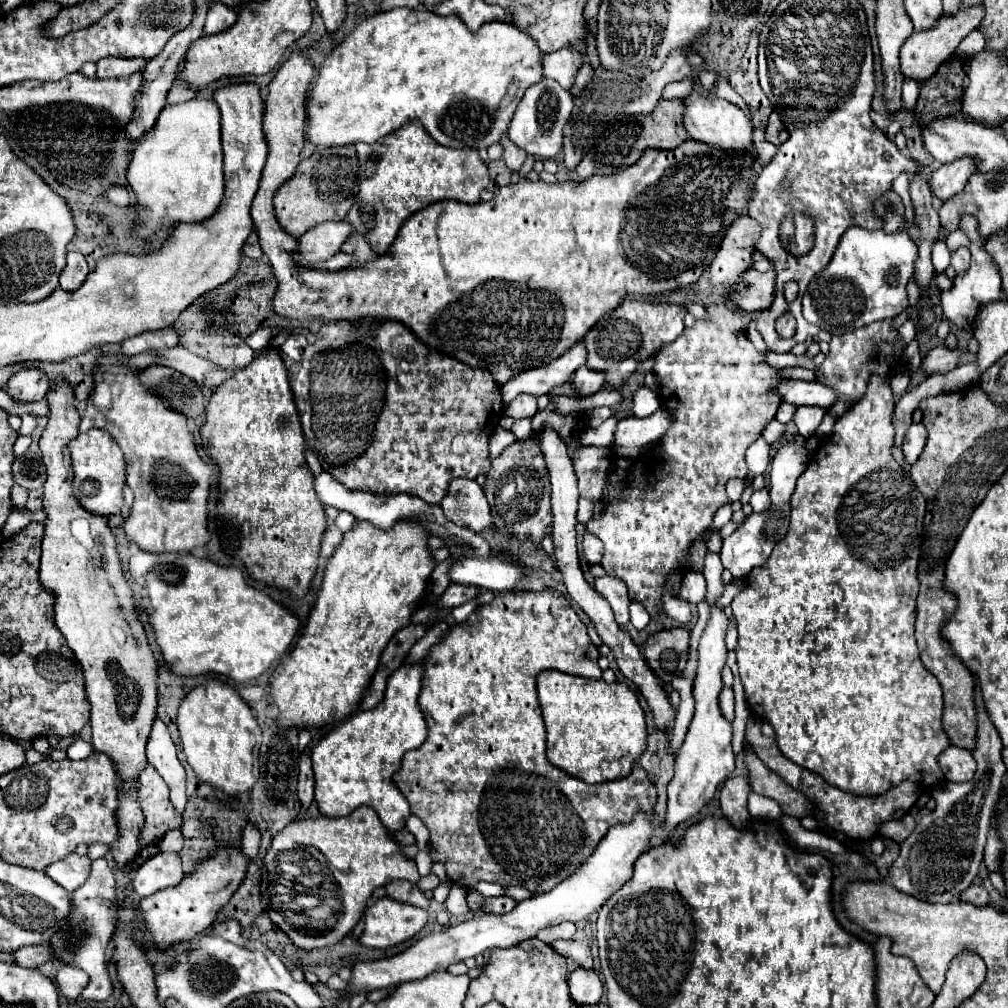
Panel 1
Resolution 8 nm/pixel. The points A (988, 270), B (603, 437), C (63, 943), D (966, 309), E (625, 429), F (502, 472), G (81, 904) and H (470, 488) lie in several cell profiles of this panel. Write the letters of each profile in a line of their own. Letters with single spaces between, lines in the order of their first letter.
A D
B
C G
E
F
H

